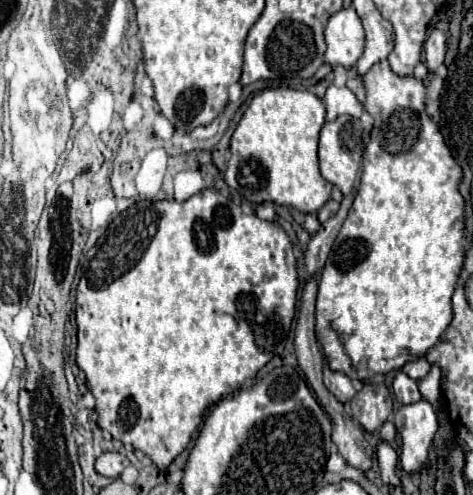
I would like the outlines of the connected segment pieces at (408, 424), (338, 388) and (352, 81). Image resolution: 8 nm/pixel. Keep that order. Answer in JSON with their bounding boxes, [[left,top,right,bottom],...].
[[395,401,437,471],[323,361,355,403],[347,69,365,101]]

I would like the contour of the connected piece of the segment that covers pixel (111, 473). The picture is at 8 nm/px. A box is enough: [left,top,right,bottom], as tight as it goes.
[95,453,131,479]

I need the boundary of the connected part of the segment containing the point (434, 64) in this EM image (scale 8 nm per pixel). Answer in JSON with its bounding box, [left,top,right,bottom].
[425,29,447,73]

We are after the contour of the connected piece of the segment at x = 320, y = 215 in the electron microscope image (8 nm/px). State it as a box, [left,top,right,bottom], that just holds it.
[317,199,339,223]

